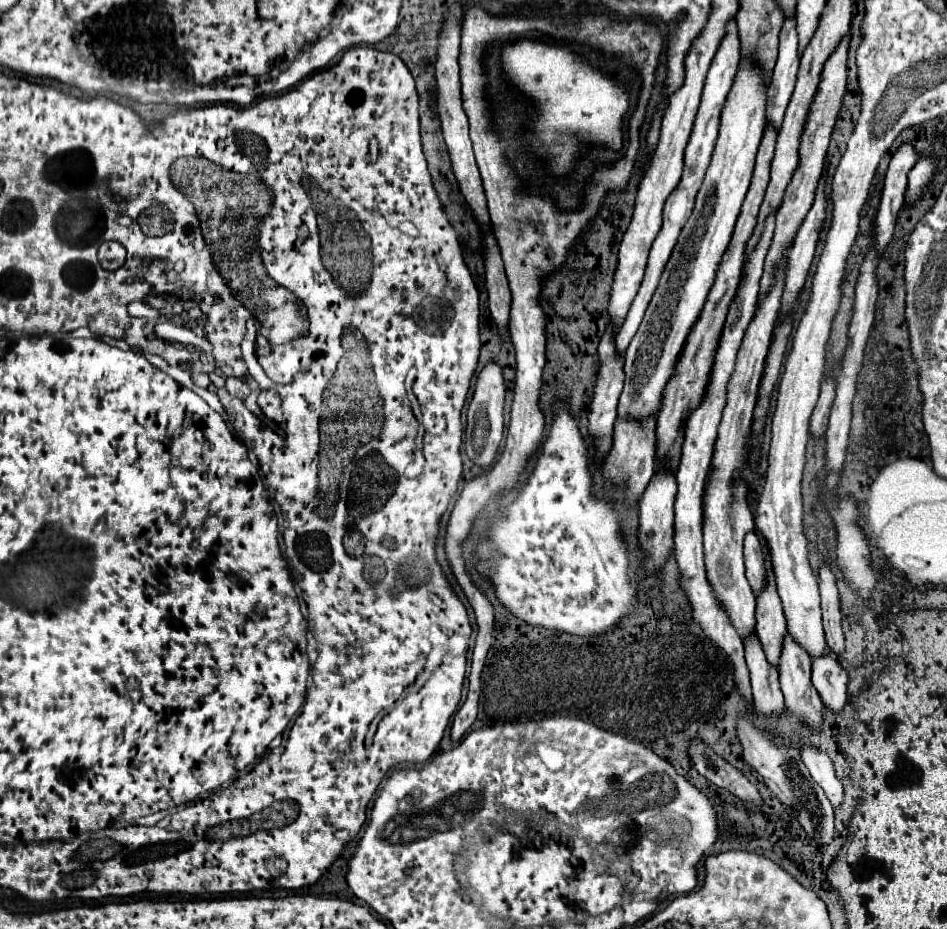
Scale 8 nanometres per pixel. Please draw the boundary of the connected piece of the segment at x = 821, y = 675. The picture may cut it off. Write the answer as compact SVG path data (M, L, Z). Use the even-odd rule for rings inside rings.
M832 653L816 657L812 663L812 683L820 693L824 705L834 713L840 713L846 705L848 673Z

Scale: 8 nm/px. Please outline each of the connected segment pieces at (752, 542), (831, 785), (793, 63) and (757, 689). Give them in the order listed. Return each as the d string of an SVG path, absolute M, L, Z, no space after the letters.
M748 531L744 537L744 561L746 561L746 577L754 593L758 593L764 587L766 571L764 571L764 555L760 549L760 541L754 531Z
M802 745L802 759L810 769L810 775L818 781L818 785L824 789L826 797L830 799L832 807L836 809L844 799L844 791L842 791L842 783L836 779L832 759L814 745Z
M790 15L788 19L784 19L780 31L778 61L772 73L772 83L768 87L766 117L770 123L774 123L776 129L780 129L786 105L792 97L798 65L800 65L800 57L798 57L798 37L796 37L796 15Z
M756 633L744 641L746 663L750 669L752 679L752 697L754 707L760 713L782 713L784 711L784 697L780 693L780 673L778 667L768 663L764 657L764 649Z

